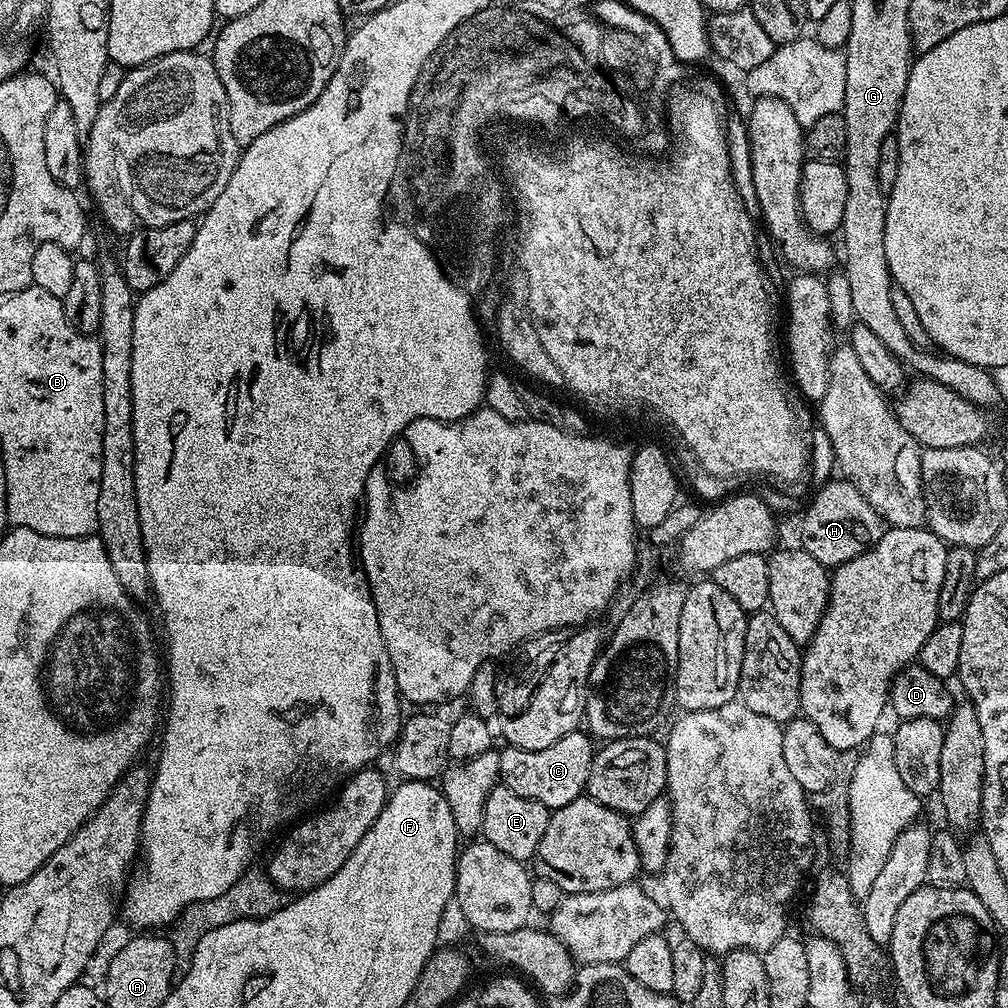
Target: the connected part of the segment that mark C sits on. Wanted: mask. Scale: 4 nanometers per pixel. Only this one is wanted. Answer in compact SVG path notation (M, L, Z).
M577 730L554 742L554 746L546 746L546 750L505 747L500 752L500 779L522 798L534 798L534 802L542 802L550 810L561 808L585 795L594 755L592 744L593 737L587 731Z

